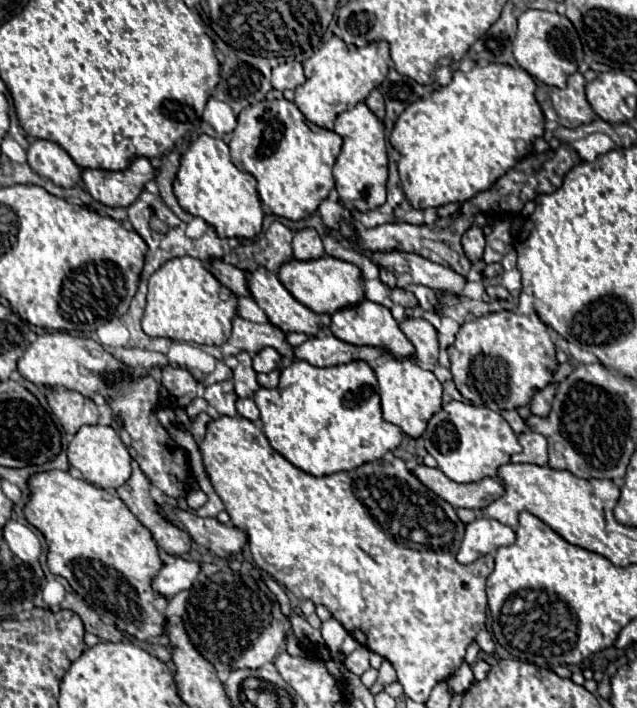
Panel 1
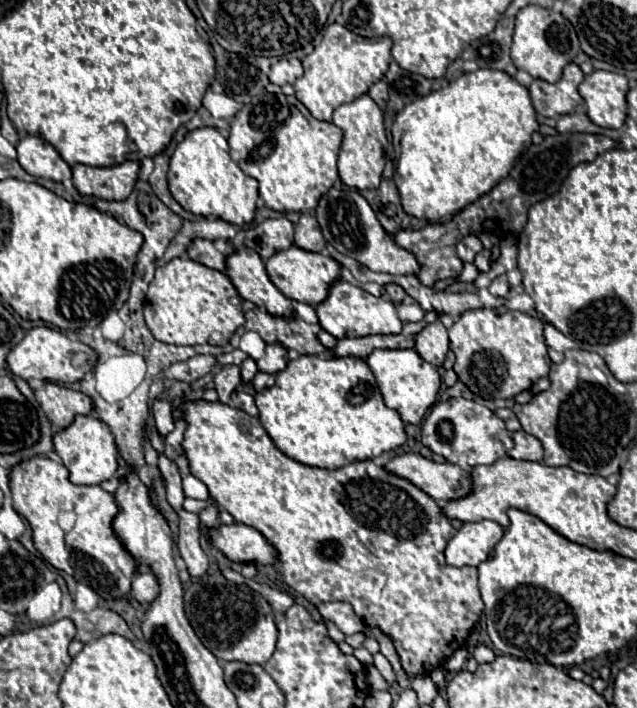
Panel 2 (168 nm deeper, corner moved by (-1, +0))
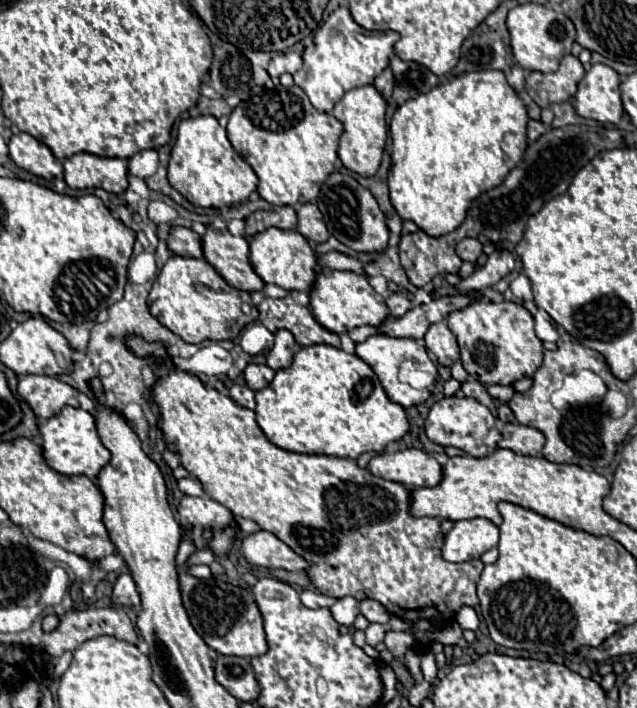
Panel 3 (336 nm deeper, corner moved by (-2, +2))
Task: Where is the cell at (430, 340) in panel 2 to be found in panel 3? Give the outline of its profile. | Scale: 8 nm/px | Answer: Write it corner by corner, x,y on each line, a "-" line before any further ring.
447,320
437,322
435,326
429,328
429,332
425,334
425,346
441,366
451,366
459,360
457,340
449,330

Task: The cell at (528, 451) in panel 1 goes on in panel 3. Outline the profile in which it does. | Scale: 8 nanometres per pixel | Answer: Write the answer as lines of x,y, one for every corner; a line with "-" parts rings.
507,422
501,428
501,440
499,448
509,448
517,454
527,454
527,456
539,456
545,444
545,436
531,426
523,426
519,422

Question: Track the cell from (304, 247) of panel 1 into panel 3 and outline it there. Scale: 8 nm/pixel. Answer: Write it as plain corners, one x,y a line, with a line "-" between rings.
313,202
299,204
297,216
299,216
297,232
303,234
309,242
325,242
329,238
327,226
323,222
323,214
319,212
317,204
313,204

